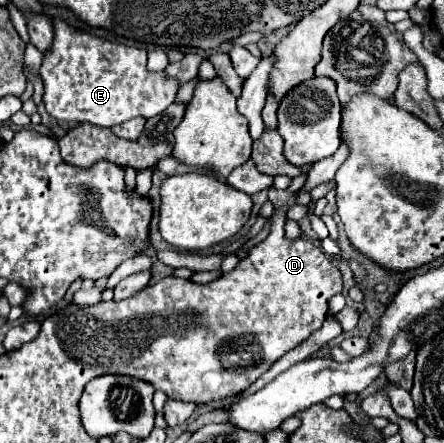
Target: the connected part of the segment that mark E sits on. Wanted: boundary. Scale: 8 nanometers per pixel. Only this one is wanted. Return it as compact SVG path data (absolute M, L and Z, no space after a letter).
M54 18L52 26L54 40L50 50L44 52L40 66L44 82L42 104L52 118L60 122L88 122L112 128L130 118L152 118L176 100L180 88L178 82L166 78L166 72L148 72L144 48L98 38L70 26L62 18Z

